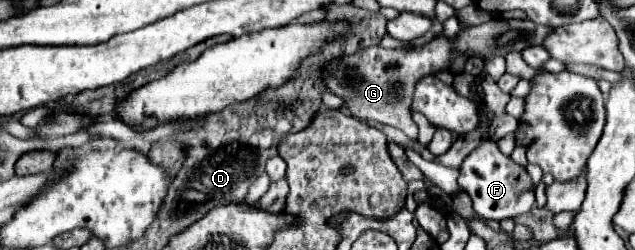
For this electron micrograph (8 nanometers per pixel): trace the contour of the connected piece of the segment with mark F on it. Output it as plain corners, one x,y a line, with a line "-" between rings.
486,139
482,141
462,163
458,185
472,197
472,207
482,219
502,221
506,217
520,217
528,213
536,199
534,199
534,183
528,171
514,163
508,155
504,155
496,141

